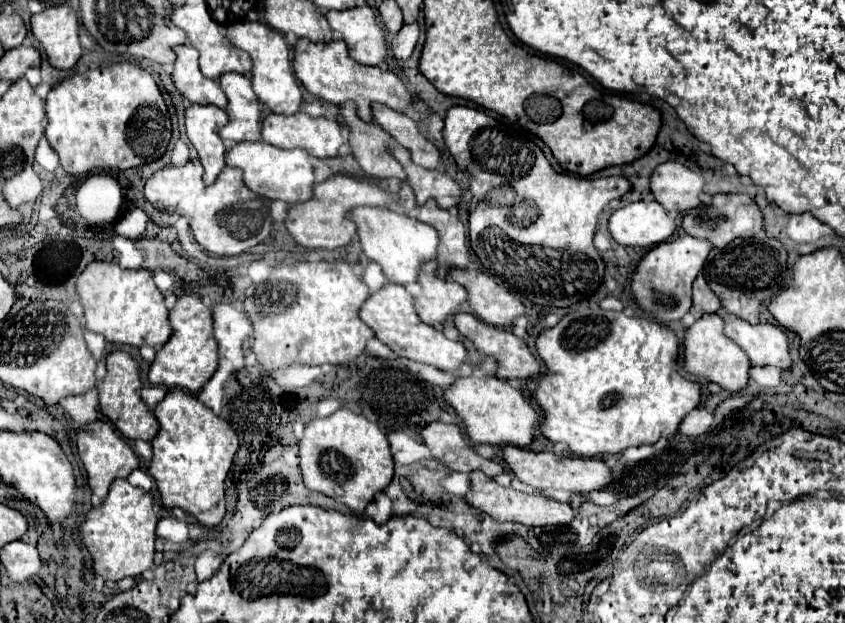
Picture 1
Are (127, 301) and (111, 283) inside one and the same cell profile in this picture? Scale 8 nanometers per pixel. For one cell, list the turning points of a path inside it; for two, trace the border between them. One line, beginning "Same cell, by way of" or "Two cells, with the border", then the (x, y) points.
Same cell, by way of (121, 292)

